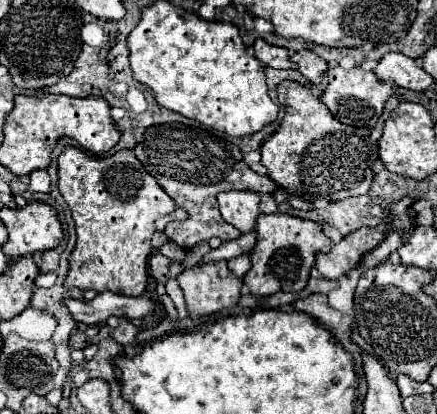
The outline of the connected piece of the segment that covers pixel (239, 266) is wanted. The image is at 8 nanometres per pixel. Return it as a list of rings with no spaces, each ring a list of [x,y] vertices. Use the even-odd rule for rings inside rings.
[[[239,255],[239,257],[231,259],[231,261],[229,261],[229,267],[231,267],[231,271],[233,271],[239,279],[243,279],[245,273],[249,271],[249,255]]]

